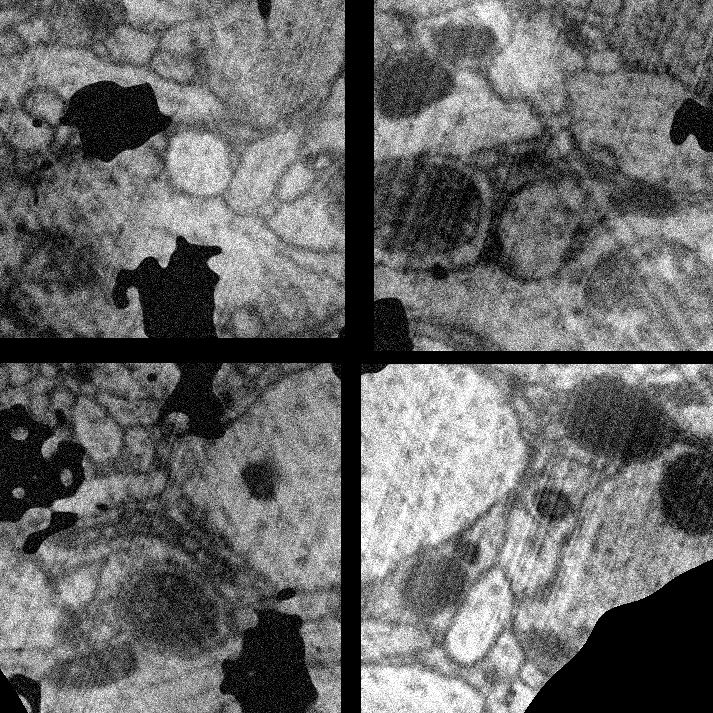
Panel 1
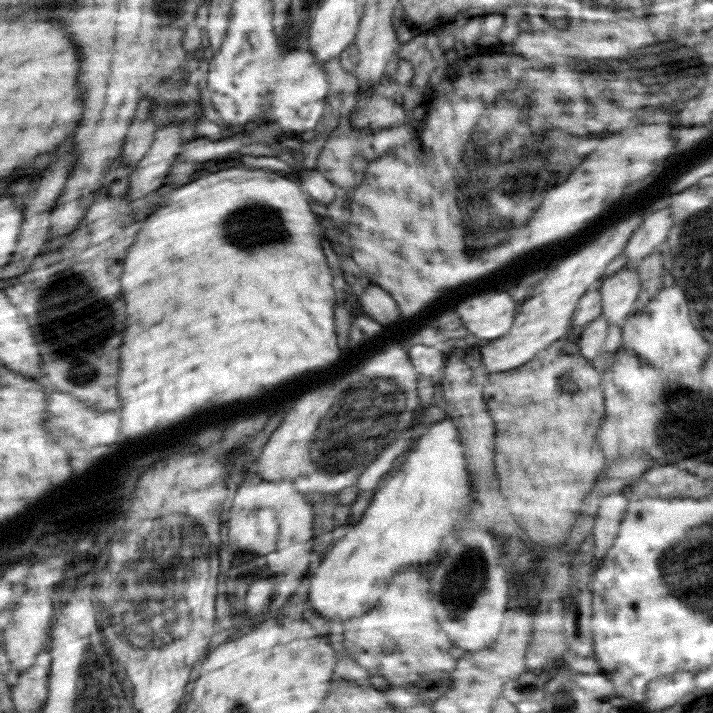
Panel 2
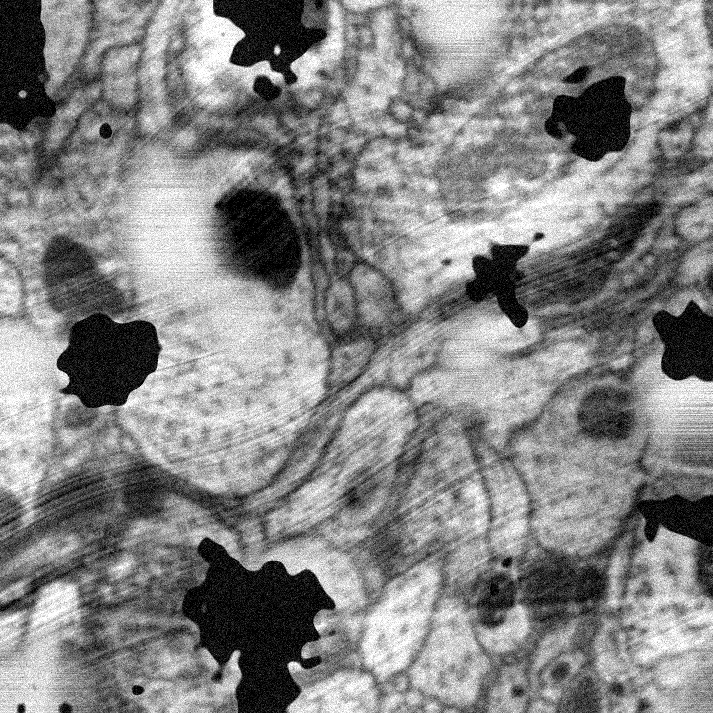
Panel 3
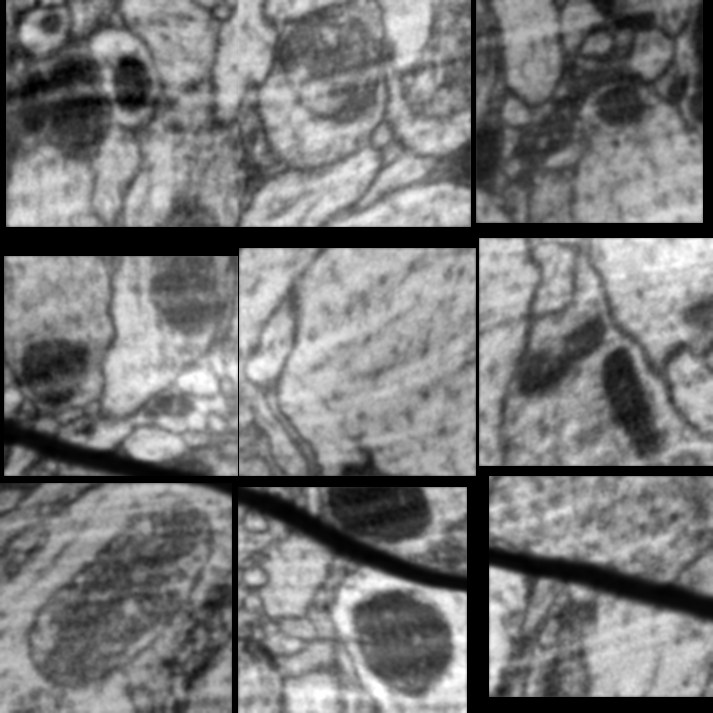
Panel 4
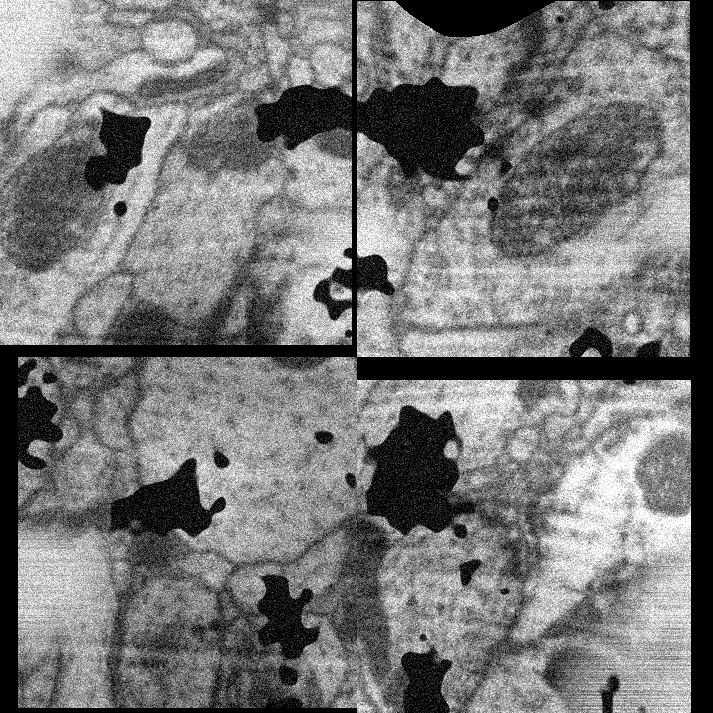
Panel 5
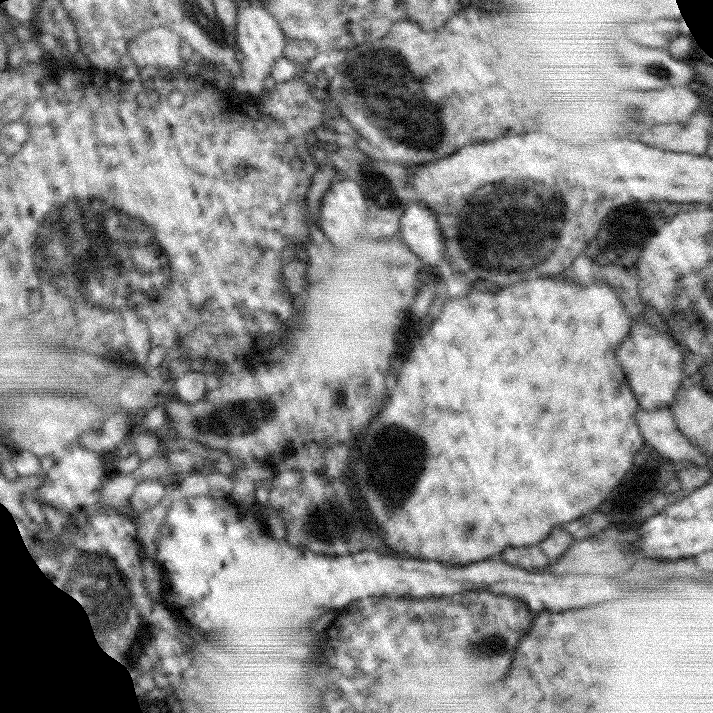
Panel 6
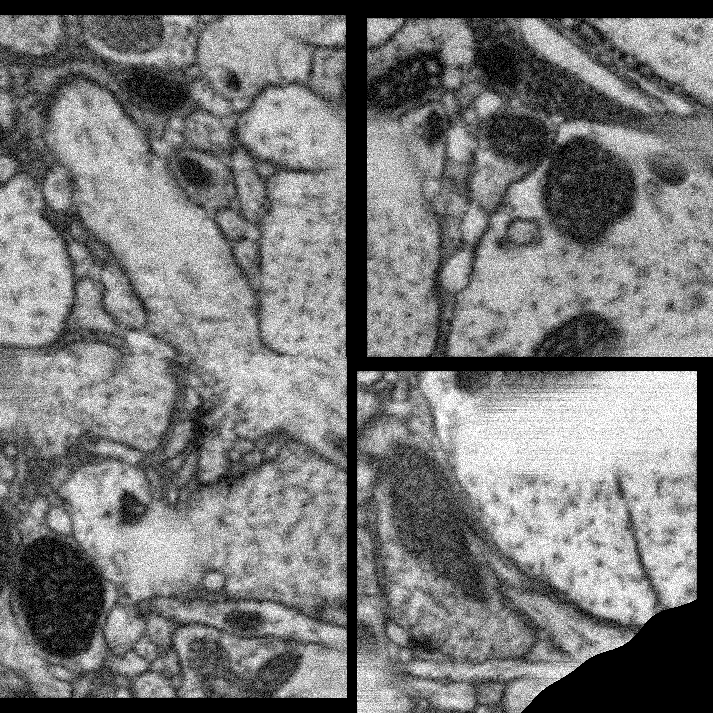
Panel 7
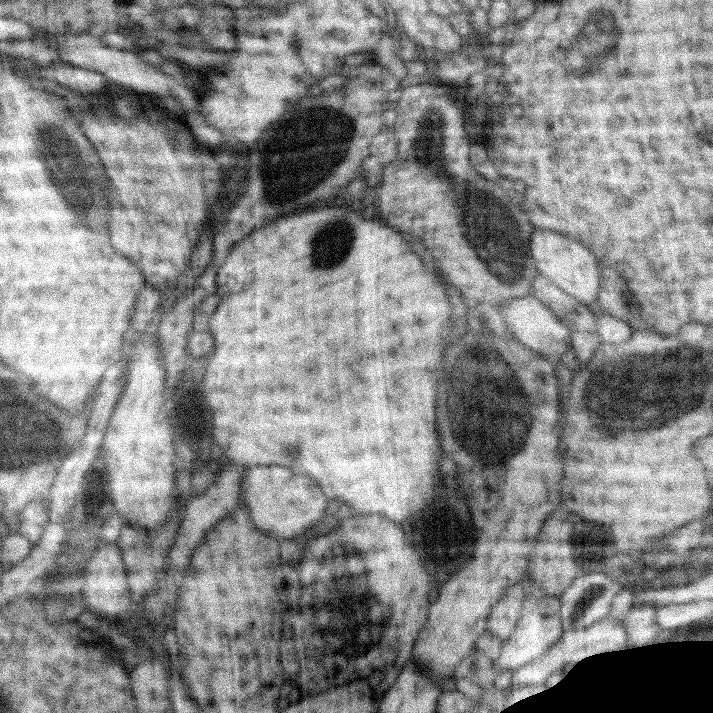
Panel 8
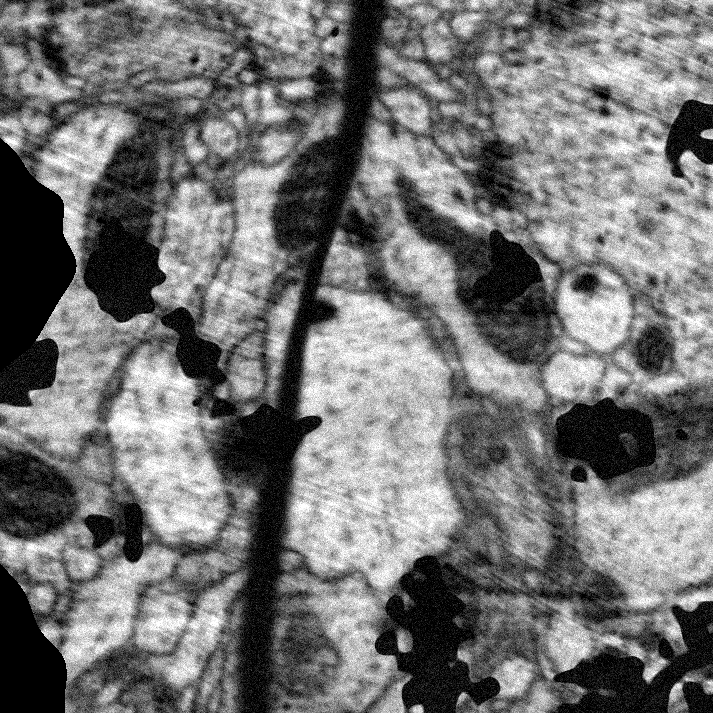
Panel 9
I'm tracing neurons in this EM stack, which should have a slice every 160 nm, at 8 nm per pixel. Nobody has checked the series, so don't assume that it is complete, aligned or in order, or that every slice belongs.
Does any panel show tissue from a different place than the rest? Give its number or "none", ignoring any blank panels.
7

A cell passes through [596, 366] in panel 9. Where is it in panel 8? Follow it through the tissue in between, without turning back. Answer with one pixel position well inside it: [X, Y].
[537, 326]

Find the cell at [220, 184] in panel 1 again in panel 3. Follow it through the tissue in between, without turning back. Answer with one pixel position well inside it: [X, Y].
[508, 333]

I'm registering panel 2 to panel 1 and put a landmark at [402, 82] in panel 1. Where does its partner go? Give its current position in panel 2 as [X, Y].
[472, 471]

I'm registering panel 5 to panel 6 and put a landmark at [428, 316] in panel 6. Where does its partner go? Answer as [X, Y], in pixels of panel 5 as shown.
[51, 79]

